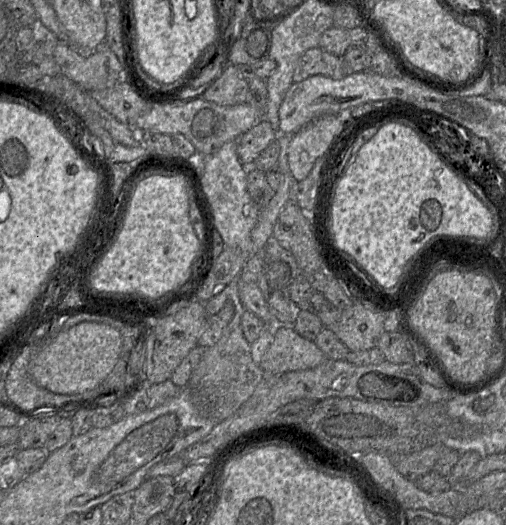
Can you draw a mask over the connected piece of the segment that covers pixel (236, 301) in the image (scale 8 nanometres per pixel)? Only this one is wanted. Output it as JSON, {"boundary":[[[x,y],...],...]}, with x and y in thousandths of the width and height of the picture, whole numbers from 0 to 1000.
{"boundary":[[[472,535],[449,541],[435,549],[417,570],[403,575],[411,602],[427,600],[449,577],[458,577],[462,600],[441,627],[433,650],[421,659],[405,663],[393,693],[381,705],[366,737],[395,790],[425,806],[457,794],[492,760],[524,720],[524,710],[514,695],[500,688],[494,655],[486,650],[478,632],[476,604],[484,587],[472,566],[472,541]]]}

